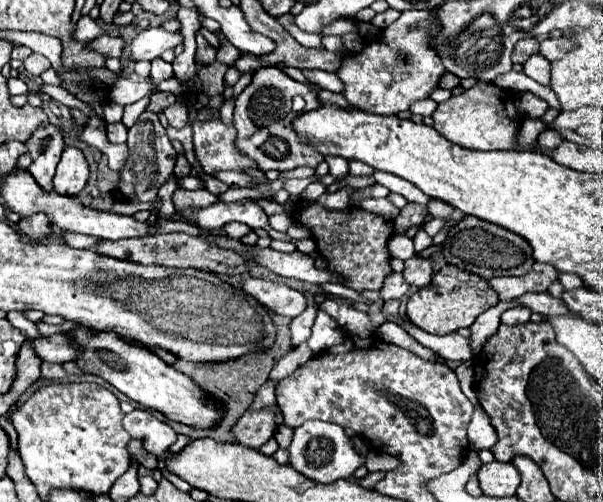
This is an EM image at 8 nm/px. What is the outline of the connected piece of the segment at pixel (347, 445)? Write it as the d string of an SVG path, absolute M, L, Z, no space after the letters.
M307 420L303 426L295 428L295 436L289 446L289 466L293 466L305 478L319 484L331 484L341 478L351 478L357 466L361 466L363 462L365 460L357 456L351 438L341 426L323 420Z

